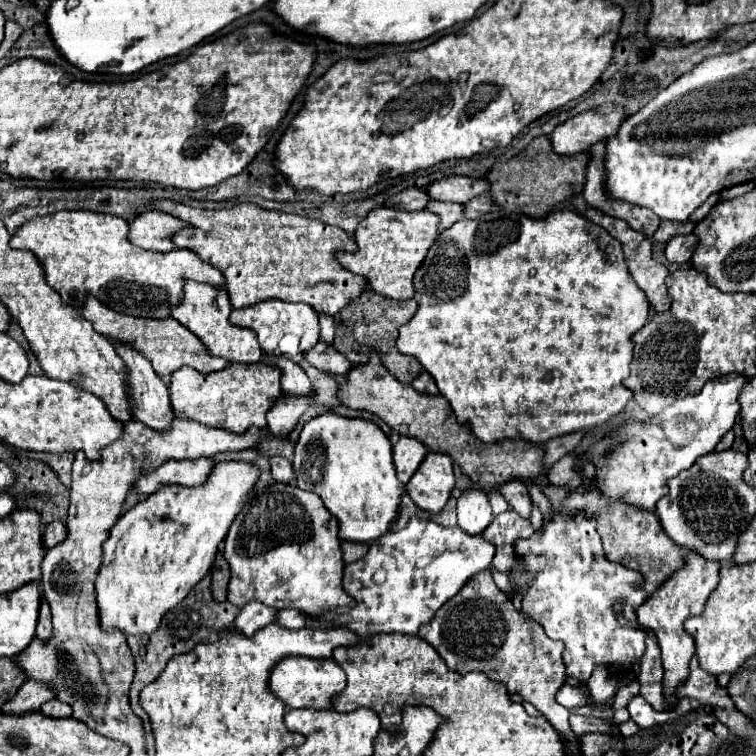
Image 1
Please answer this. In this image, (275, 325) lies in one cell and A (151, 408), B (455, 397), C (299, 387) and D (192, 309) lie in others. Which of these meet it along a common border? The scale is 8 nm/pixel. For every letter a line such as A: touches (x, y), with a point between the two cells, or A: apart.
A: apart
B: apart
C: touches (271, 355)
D: touches (247, 328)

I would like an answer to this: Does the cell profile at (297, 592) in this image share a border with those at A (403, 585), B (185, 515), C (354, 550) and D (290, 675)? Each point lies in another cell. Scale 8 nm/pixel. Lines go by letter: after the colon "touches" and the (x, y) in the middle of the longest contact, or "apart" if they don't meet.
A: touches (344, 591)
B: touches (237, 514)
C: touches (342, 552)
D: apart

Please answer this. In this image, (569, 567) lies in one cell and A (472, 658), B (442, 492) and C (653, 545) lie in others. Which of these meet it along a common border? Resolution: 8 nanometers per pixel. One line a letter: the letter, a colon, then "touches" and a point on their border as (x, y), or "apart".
A: touches (550, 637)
B: apart
C: touches (603, 546)

